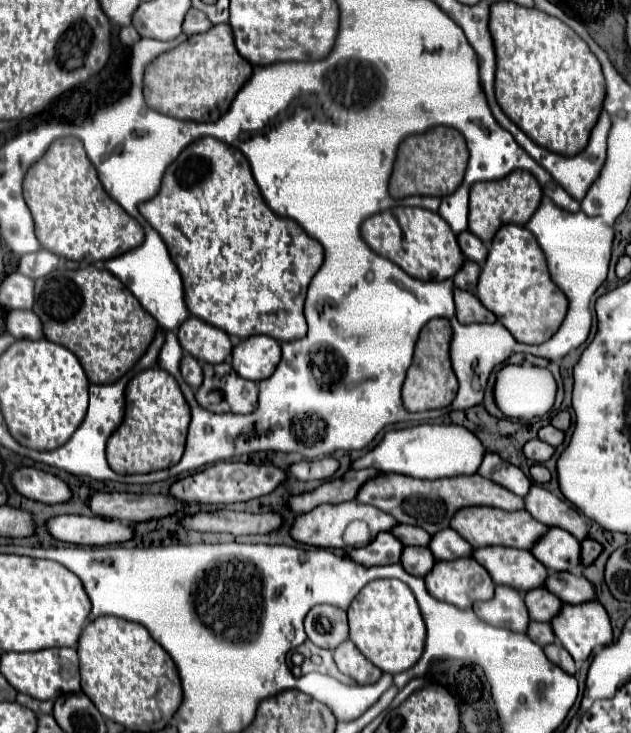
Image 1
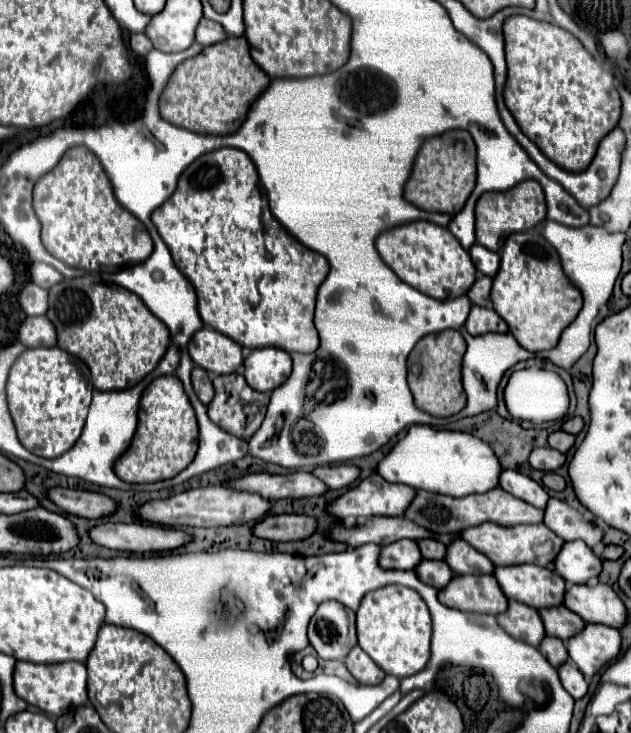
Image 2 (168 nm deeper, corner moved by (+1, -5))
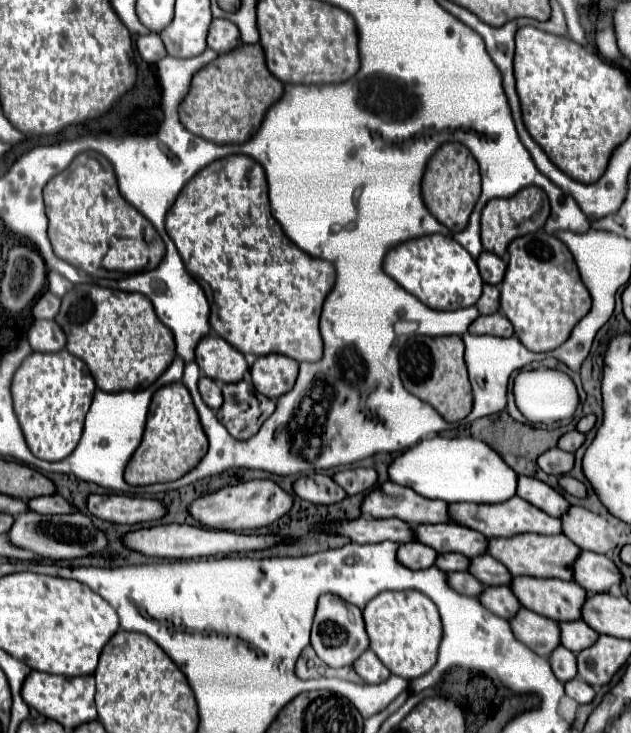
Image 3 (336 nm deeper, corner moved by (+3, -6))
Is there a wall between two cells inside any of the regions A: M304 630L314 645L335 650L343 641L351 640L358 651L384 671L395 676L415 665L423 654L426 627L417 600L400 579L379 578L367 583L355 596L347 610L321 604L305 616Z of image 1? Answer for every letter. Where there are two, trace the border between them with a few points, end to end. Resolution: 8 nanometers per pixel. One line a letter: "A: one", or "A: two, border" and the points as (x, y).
A: two, border (346, 610), (347, 625), (348, 639)

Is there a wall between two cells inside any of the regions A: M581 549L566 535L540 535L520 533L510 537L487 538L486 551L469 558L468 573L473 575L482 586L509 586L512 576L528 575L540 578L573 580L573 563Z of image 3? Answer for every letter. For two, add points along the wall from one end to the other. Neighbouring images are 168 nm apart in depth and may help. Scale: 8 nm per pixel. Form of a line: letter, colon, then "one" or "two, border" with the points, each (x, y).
A: two, border (485, 552), (495, 558), (511, 576)

